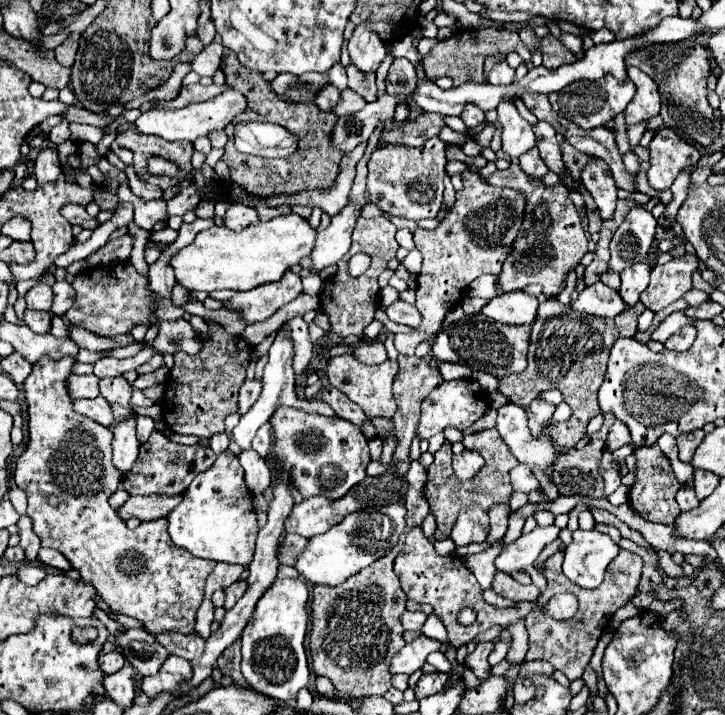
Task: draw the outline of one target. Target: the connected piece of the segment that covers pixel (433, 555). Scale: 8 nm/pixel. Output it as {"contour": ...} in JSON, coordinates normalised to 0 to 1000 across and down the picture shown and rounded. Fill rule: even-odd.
{"contour":[[[574,736],[563,744],[560,750],[560,758],[557,758],[557,766],[552,769],[552,775],[546,778],[543,783],[543,800],[560,828],[560,834],[577,845],[593,845],[599,850],[599,859],[607,864],[607,870],[615,876],[615,884],[618,884],[618,901],[623,901],[626,906],[634,906],[634,903],[643,903],[657,887],[679,878],[679,876],[703,876],[709,870],[714,870],[717,864],[726,864],[728,856],[737,850],[737,842],[714,842],[712,848],[706,850],[698,850],[698,853],[690,853],[690,850],[681,850],[676,845],[668,842],[665,836],[665,822],[662,817],[657,814],[654,803],[643,794],[643,789],[621,775],[621,778],[607,778],[596,758],[585,750],[582,738]],[[637,850],[654,850],[659,864],[651,876],[634,876],[629,870],[629,862]]]}

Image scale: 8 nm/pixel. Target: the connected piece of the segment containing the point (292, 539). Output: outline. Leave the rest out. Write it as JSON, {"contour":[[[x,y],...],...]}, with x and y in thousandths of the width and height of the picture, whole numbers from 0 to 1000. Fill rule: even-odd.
{"contour":[[[392,747],[389,750],[389,761],[383,766],[383,786],[403,792],[406,789],[406,778],[411,772],[417,772],[417,766],[422,766],[422,752],[406,750],[406,747]]]}

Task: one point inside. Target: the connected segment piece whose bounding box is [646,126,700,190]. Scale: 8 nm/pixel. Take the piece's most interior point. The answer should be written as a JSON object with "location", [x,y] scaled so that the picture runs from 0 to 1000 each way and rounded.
{"location":[923,214]}

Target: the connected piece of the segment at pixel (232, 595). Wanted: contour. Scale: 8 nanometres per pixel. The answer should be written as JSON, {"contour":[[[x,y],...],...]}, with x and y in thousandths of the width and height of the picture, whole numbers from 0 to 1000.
{"contour":[[[323,814],[323,817],[320,817],[317,822],[312,822],[309,828],[312,828],[309,850],[312,850],[312,853],[317,853],[317,850],[326,845],[326,839],[339,828],[339,814]]]}

